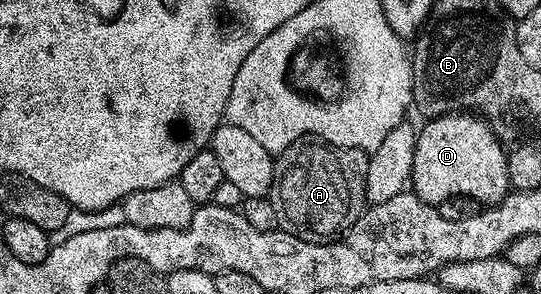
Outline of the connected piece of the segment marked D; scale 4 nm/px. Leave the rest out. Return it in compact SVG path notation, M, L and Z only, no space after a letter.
M470 113L442 115L438 119L423 122L414 141L414 164L410 183L414 194L425 203L442 205L453 195L467 195L478 205L501 203L511 190L507 152L494 136L489 122Z

